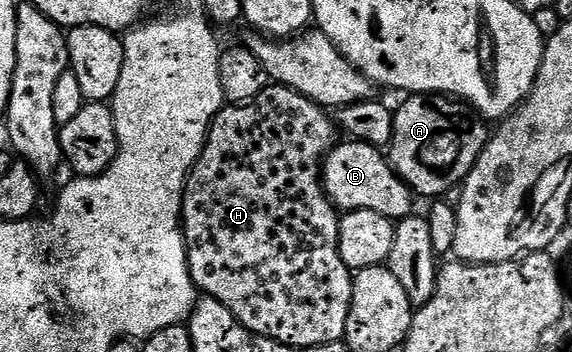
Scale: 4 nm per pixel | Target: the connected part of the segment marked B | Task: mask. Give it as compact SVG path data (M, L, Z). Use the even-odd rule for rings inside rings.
M356 141L338 142L333 150L325 156L323 164L323 182L325 194L334 207L342 212L371 209L371 213L383 213L383 217L394 221L406 219L414 214L415 196L397 175L397 171L389 162L386 152L370 143Z

